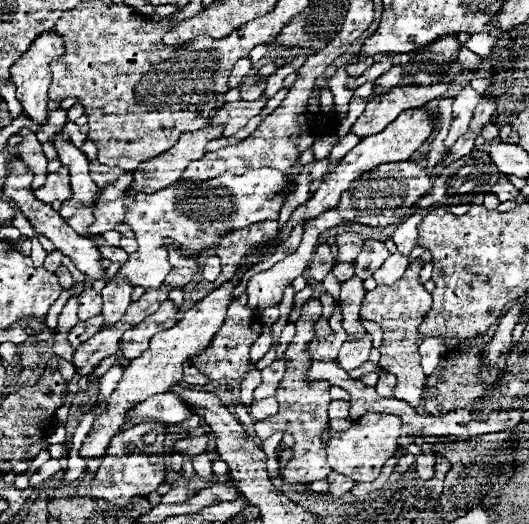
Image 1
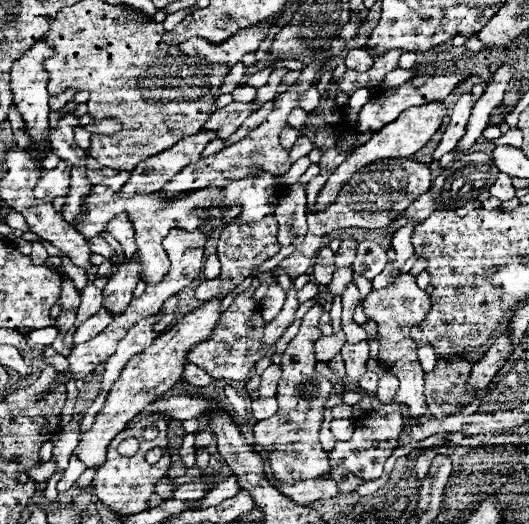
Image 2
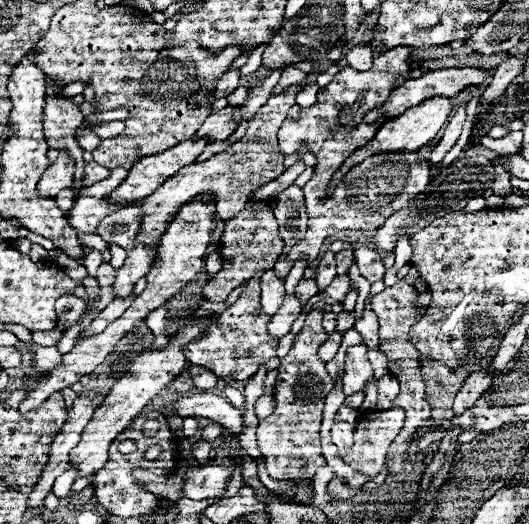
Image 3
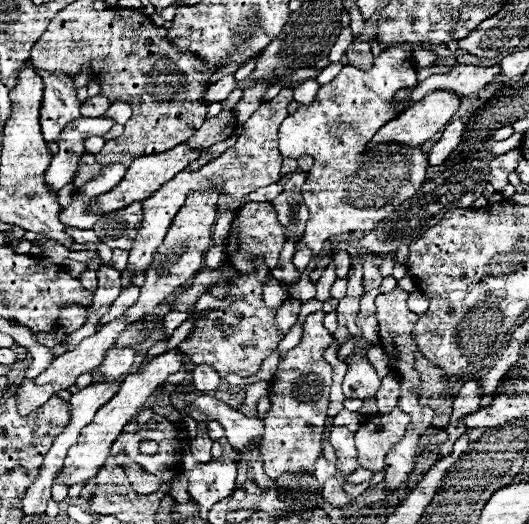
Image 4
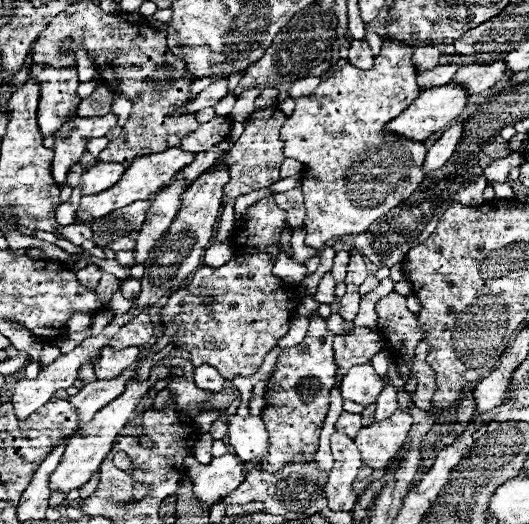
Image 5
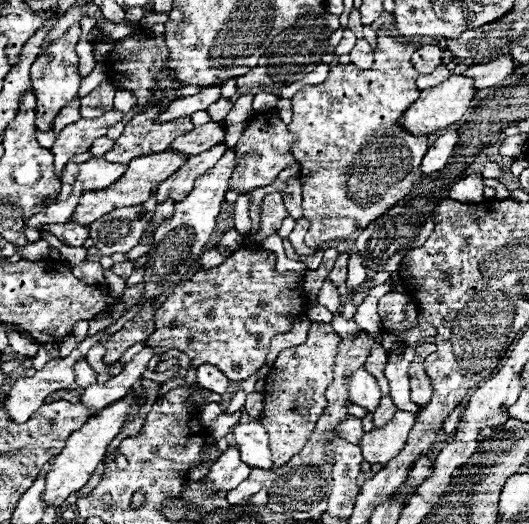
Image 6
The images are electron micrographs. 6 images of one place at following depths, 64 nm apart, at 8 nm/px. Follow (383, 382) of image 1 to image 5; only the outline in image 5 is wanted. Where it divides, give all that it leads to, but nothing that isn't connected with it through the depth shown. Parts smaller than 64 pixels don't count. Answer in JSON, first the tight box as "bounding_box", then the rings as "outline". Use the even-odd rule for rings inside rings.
{"bounding_box":[376,384,398,422],"outline":[[[386,384],[384,390],[378,396],[378,402],[376,402],[376,422],[382,422],[382,420],[390,418],[390,414],[394,414],[394,410],[398,410],[396,388]]]}

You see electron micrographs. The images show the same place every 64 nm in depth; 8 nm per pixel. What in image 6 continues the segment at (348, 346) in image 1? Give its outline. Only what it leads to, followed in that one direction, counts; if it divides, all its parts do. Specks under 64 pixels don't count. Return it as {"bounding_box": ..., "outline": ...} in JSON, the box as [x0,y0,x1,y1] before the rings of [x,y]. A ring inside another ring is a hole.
{"bounding_box":[348,368,382,412],"outline":[[[364,368],[356,370],[350,380],[348,380],[348,396],[352,398],[354,404],[366,408],[368,412],[378,408],[378,402],[382,398],[380,388],[376,384],[376,378],[368,374]]]}

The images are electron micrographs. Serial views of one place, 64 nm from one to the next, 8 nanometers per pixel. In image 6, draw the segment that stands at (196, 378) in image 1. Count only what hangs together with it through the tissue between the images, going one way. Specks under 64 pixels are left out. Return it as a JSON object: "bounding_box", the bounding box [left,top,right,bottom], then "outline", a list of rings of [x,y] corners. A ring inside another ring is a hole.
{"bounding_box":[198,364,228,394],"outline":[[[202,364],[198,366],[198,384],[206,390],[226,394],[228,392],[228,378],[211,364]]]}

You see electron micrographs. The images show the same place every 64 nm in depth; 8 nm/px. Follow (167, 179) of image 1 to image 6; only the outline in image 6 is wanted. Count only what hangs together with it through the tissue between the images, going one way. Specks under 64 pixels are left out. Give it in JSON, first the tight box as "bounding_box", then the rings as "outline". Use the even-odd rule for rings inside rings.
{"bounding_box":[70,152,186,226],"outline":[[[162,152],[162,154],[150,154],[144,158],[134,158],[128,164],[126,174],[114,182],[112,186],[108,186],[106,190],[88,190],[82,192],[78,206],[70,218],[70,222],[76,222],[80,226],[90,226],[92,222],[96,222],[98,218],[102,218],[104,214],[116,210],[116,208],[124,208],[124,206],[136,206],[142,204],[150,198],[152,194],[152,186],[164,182],[166,178],[170,178],[170,174],[174,174],[174,170],[178,170],[182,166],[182,162],[186,162],[186,156],[182,154],[174,154],[174,152]]]}

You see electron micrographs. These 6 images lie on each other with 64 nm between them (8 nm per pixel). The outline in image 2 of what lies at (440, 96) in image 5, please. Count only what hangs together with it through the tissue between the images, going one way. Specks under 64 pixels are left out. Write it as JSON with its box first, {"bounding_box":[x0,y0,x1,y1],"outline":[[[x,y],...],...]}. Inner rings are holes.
{"bounding_box":[316,100,448,210],"outline":[[[438,100],[422,104],[422,106],[412,106],[412,108],[404,110],[394,122],[390,122],[382,130],[374,132],[374,136],[366,144],[354,148],[348,154],[348,158],[334,170],[334,174],[328,178],[326,186],[320,190],[320,194],[316,198],[316,208],[324,210],[326,206],[330,206],[330,202],[334,202],[334,198],[338,196],[338,190],[342,188],[342,184],[346,180],[350,180],[352,174],[356,170],[360,170],[362,166],[366,166],[366,164],[370,164],[374,160],[380,160],[380,158],[408,158],[414,152],[418,152],[438,132],[438,128],[442,126],[442,120],[446,118],[446,112],[448,112],[448,106],[444,102],[438,102]]]}

